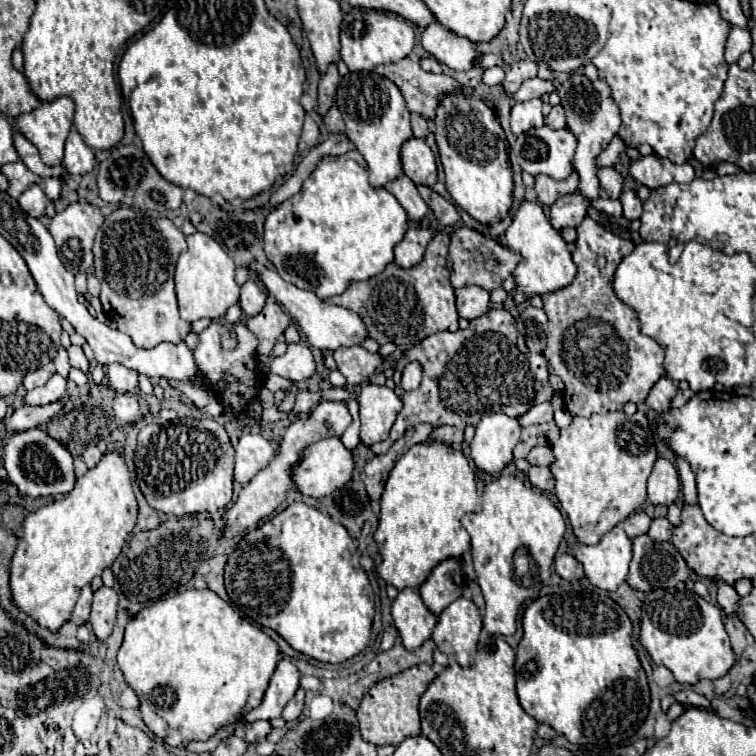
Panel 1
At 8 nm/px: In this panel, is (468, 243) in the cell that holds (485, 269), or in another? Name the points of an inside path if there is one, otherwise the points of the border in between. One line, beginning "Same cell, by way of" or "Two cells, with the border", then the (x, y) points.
Same cell, by way of (479, 258)

